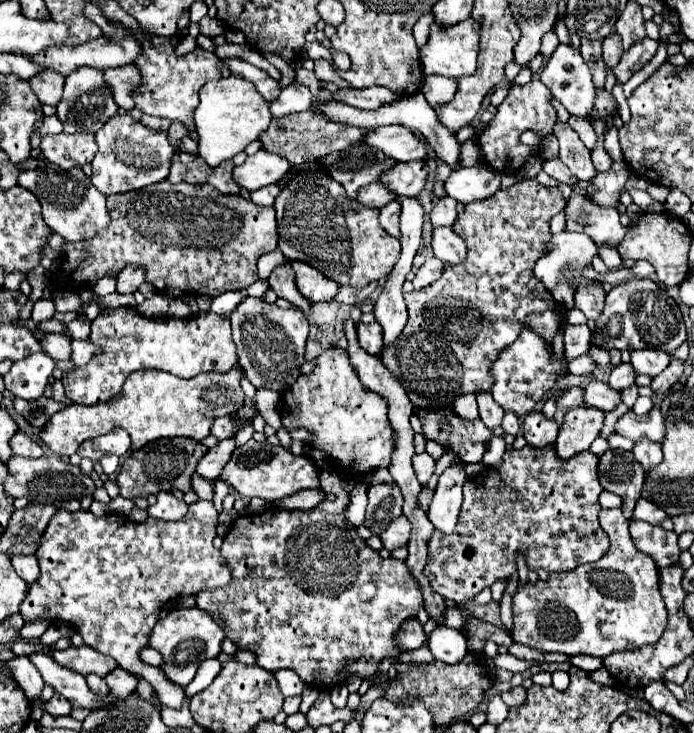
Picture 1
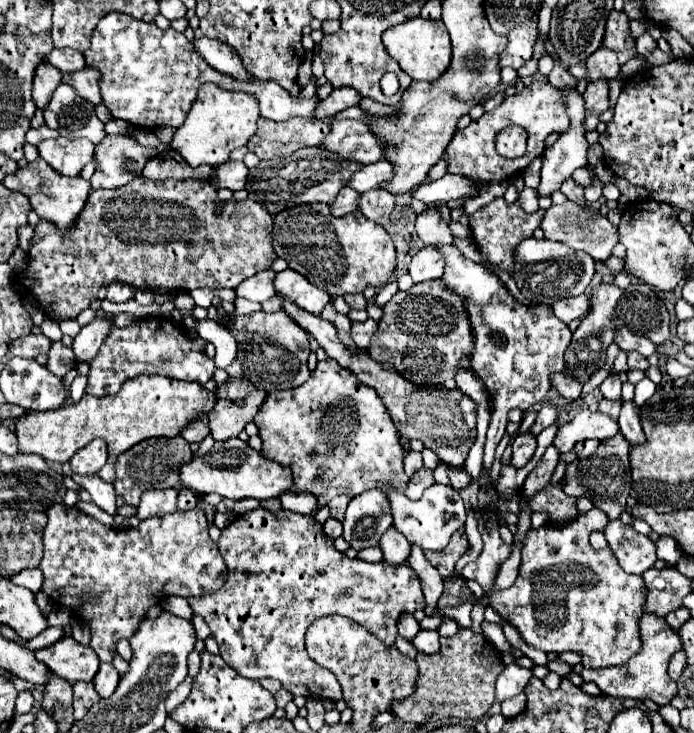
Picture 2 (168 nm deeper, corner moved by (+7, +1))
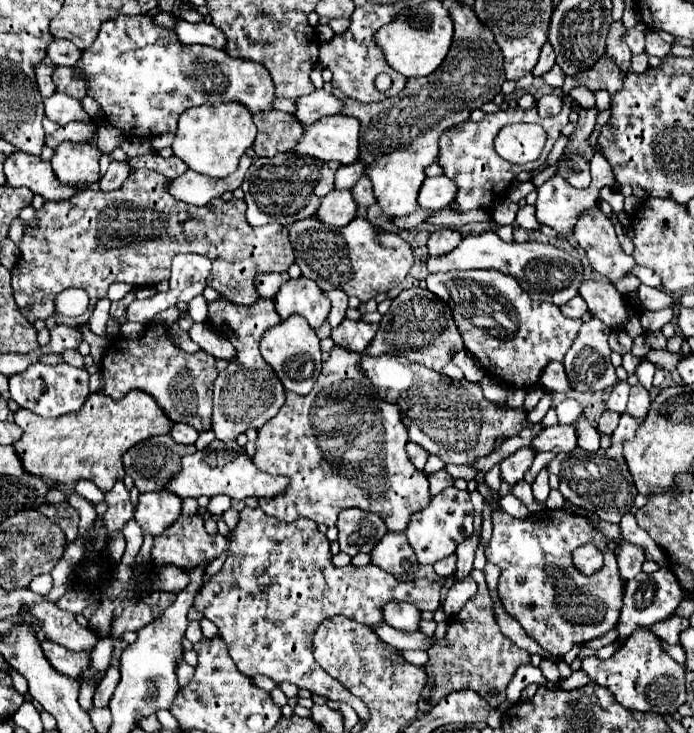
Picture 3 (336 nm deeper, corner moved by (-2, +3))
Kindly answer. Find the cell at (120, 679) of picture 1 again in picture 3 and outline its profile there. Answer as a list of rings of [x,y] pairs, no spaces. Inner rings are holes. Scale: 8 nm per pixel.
[[[109,668],[105,678],[101,680],[101,684],[95,690],[95,698],[93,698],[93,706],[95,708],[109,706],[109,700],[113,696],[115,688],[117,688],[117,682],[119,682],[119,670],[117,668]]]

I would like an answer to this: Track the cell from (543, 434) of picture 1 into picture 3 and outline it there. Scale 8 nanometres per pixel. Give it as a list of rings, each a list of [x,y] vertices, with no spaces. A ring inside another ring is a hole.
[[[521,448],[515,454],[511,454],[505,462],[501,462],[499,470],[501,470],[501,480],[507,484],[517,484],[519,480],[523,480],[523,474],[527,472],[527,468],[533,462],[533,450],[529,448]]]

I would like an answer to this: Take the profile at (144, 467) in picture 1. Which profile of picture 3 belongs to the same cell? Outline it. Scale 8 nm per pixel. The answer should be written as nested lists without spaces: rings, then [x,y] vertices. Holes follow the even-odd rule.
[[[169,434],[147,438],[123,454],[123,468],[141,492],[155,492],[175,474],[185,454],[195,446],[177,446]]]

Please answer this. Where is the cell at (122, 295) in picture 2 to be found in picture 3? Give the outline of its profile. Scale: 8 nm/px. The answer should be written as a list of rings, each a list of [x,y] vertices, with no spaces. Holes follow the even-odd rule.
[[[129,292],[123,300],[119,300],[119,302],[111,302],[111,318],[113,320],[117,320],[117,322],[125,322],[127,320],[127,306],[131,304],[135,300],[135,296],[133,296],[133,292]]]

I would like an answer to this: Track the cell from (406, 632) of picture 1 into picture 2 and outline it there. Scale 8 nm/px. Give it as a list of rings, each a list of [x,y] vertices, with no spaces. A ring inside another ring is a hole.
[[[412,614],[400,616],[400,620],[398,620],[398,632],[400,632],[402,638],[412,640],[412,638],[418,634],[418,630],[420,630],[420,624],[414,620]]]

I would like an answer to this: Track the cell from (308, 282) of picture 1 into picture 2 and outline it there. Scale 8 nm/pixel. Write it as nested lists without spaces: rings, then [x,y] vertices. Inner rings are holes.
[[[290,268],[276,274],[274,288],[276,288],[276,294],[290,298],[294,304],[298,304],[300,308],[312,314],[320,314],[322,308],[332,300],[328,292],[320,290],[310,280],[306,280],[302,274],[296,274]]]

